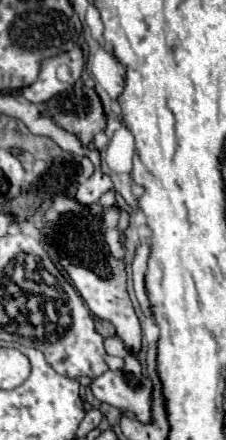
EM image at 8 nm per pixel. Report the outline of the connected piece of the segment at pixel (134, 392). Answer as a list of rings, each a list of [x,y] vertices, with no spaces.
[[[133,355],[125,357],[125,367],[121,371],[105,371],[95,377],[89,387],[99,401],[125,409],[143,423],[151,421],[151,381]]]

